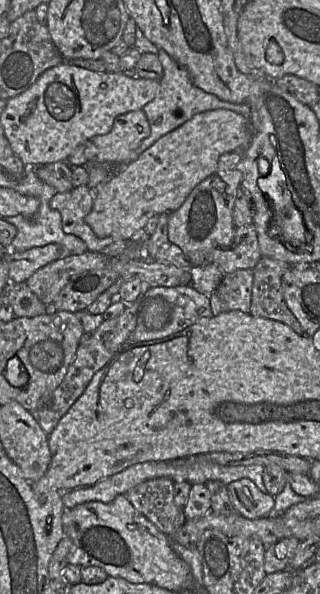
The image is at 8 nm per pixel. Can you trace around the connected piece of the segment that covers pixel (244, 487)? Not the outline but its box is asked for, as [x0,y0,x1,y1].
[227,478,274,519]

